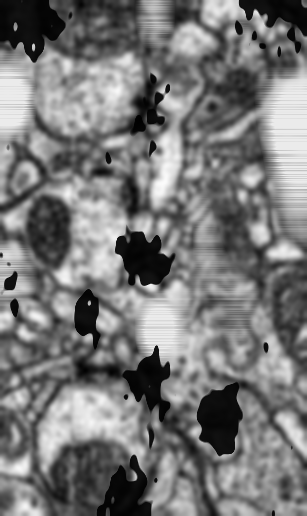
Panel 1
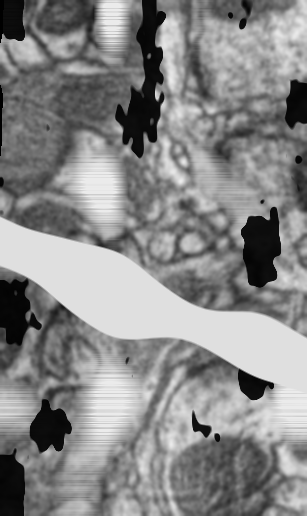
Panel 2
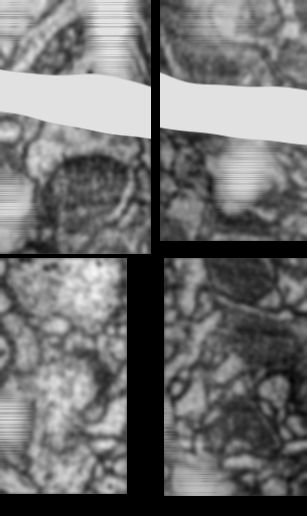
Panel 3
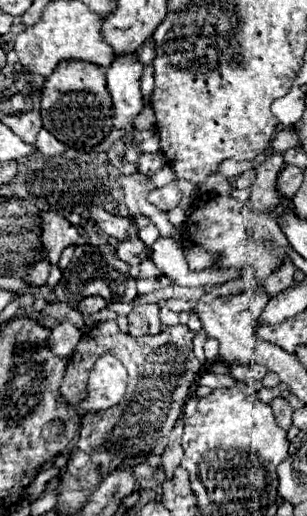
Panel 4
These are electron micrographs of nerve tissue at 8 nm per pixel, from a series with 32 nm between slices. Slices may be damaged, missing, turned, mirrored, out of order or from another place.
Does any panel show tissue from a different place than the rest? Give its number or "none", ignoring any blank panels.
none

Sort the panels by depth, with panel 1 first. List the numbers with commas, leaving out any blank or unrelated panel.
1, 2, 3, 4

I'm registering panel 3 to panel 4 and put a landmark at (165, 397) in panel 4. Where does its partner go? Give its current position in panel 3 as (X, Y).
(172, 33)

